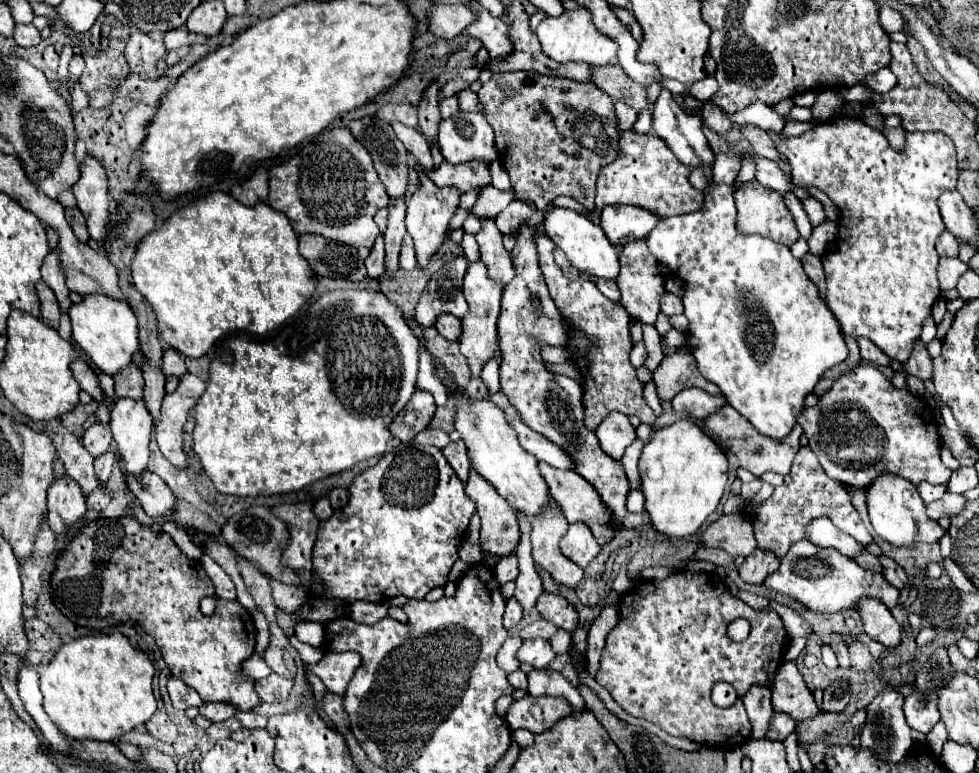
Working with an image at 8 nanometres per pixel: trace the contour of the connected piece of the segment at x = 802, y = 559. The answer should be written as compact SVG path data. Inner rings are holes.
M808 540L794 542L786 556L780 562L780 568L770 574L764 584L774 590L788 594L796 600L800 600L806 608L820 612L820 614L834 614L838 610L850 610L856 606L856 602L862 596L874 596L880 598L890 610L898 602L898 590L886 582L886 578L880 572L870 572L860 568L852 558L840 554L838 550L814 546Z

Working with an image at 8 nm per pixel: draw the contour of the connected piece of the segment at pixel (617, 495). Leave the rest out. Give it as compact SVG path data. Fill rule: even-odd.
M522 224L516 232L516 246L512 250L512 264L516 270L516 276L512 278L512 282L504 288L502 292L502 310L500 310L500 318L498 318L498 342L500 342L500 350L502 350L502 366L500 366L500 384L502 384L502 392L510 398L510 404L520 412L522 422L526 422L532 430L540 432L542 436L550 438L552 442L556 442L558 446L566 448L568 454L574 454L574 458L578 460L580 466L576 466L576 472L580 476L584 476L602 496L602 500L608 504L608 508L612 510L614 516L614 524L622 526L622 518L626 514L626 496L630 492L630 484L626 480L624 468L618 460L610 458L598 444L596 434L590 434L590 430L586 430L582 416L582 400L580 396L570 396L570 388L564 388L560 384L556 384L556 374L548 372L544 366L544 360L540 356L540 344L548 342L550 346L566 346L566 326L562 326L562 316L558 314L558 308L554 306L546 282L544 282L544 274L538 268L538 250L536 250L536 236L538 228L536 226L528 226Z

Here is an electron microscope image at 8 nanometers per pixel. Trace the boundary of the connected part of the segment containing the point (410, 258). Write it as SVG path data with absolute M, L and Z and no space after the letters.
M406 234L404 242L402 242L402 250L400 250L400 268L404 270L414 270L416 264L416 256L414 256L414 244L412 238Z

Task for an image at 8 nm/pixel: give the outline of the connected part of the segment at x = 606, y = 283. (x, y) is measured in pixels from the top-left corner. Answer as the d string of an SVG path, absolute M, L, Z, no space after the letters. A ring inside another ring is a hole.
M592 278L592 280L598 284L598 290L600 290L606 298L610 298L610 300L614 300L614 302L620 300L620 290L618 290L618 286L616 286L614 280L598 280L598 278Z

